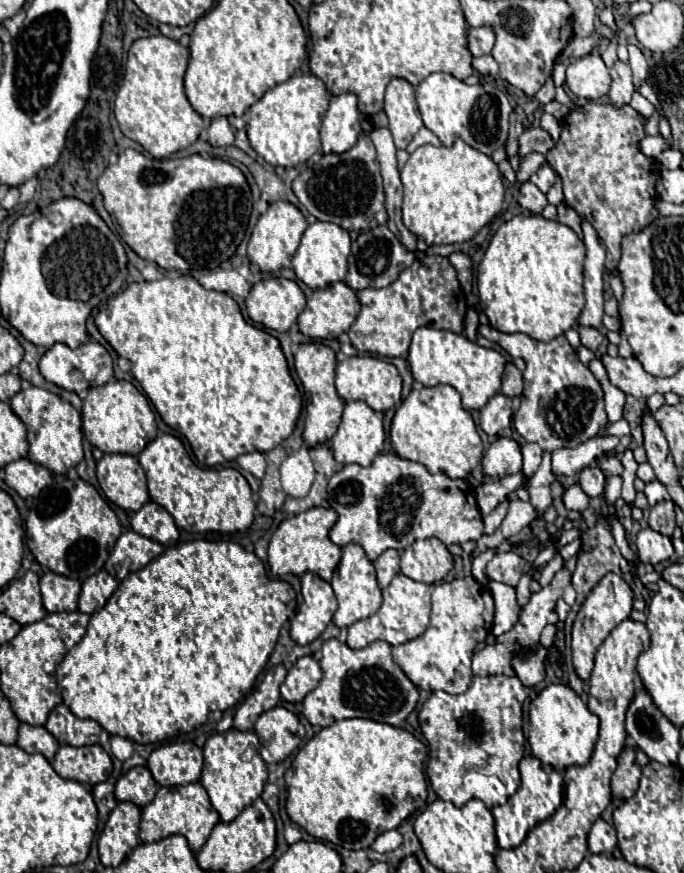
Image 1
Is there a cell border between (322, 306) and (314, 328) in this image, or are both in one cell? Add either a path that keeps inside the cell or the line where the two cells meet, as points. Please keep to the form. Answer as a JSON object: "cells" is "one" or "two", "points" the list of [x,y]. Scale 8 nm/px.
{"cells":"one","points":[[319,317]]}

